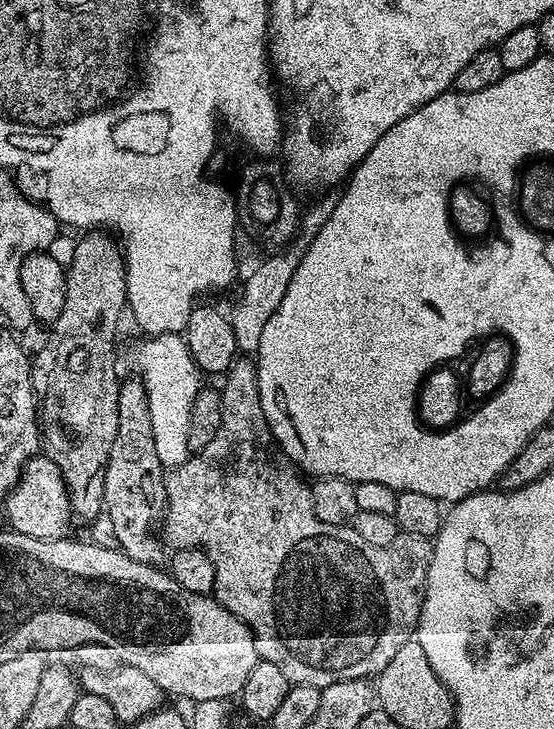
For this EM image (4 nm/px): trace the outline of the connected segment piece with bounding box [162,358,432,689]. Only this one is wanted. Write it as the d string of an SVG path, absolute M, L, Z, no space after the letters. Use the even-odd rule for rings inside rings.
M235 359L222 381L224 381L224 388L222 387L220 397L224 409L222 410L222 426L218 426L218 434L214 434L214 438L206 442L203 450L191 453L186 462L182 462L177 468L167 473L164 482L165 506L162 525L164 524L165 537L163 536L163 539L169 545L172 543L173 549L202 548L204 550L210 562L214 562L214 582L216 583L214 598L252 631L254 646L258 650L260 659L278 666L278 670L286 674L289 685L301 684L321 689L334 682L368 680L379 676L382 670L386 670L390 658L394 658L394 653L402 646L406 646L408 640L413 639L416 623L420 621L424 585L428 582L432 544L423 536L405 535L402 542L390 548L370 546L370 542L365 542L350 526L330 526L330 522L322 522L322 518L314 514L311 487L306 483L300 469L293 464L292 459L280 449L280 443L274 438L266 422L266 414L262 410L262 394L258 390L258 370L255 359Z

